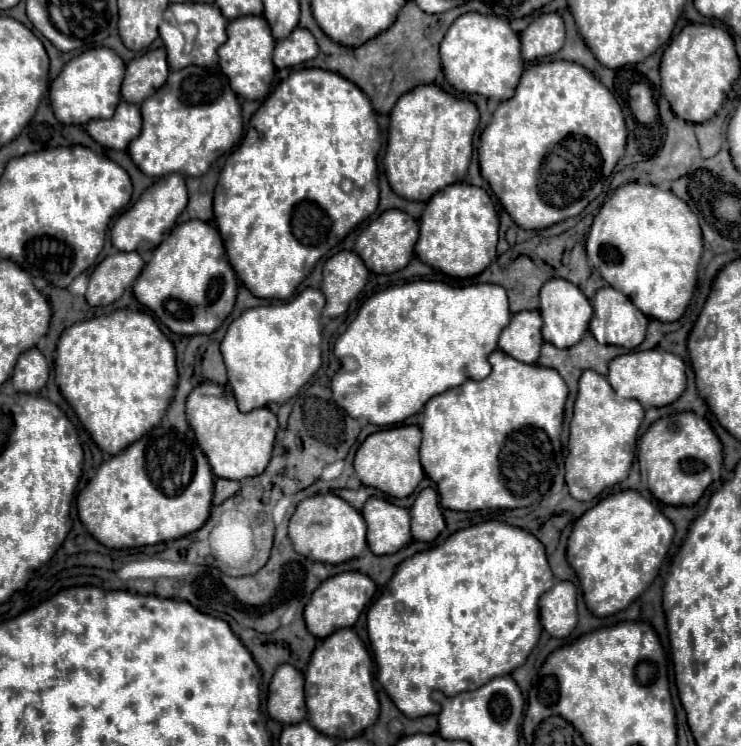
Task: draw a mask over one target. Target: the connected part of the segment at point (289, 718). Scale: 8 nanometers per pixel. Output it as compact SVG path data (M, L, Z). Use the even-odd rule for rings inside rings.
M290 664L278 666L270 682L268 696L268 714L270 718L290 724L306 720L304 704L304 676Z

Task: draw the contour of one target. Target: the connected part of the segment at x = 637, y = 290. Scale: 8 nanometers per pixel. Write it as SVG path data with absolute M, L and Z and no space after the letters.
M630 182L602 204L588 230L586 250L602 278L622 290L648 318L674 322L684 314L696 286L702 232L698 216L672 190Z

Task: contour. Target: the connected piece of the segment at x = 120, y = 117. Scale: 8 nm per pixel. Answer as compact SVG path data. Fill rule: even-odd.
M120 102L112 118L92 120L86 126L86 132L104 148L126 150L130 140L134 140L142 130L140 108L130 102Z

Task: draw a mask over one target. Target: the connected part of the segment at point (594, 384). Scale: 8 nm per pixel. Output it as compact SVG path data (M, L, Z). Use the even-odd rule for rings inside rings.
M586 370L580 376L580 390L570 422L570 442L566 458L566 484L576 500L588 502L604 488L626 480L638 438L644 408L626 398L618 398L604 376Z

